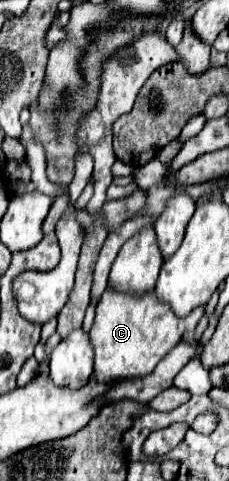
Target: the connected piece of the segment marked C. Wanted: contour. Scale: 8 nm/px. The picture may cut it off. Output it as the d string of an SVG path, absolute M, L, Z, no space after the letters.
M106 289L100 303L96 305L96 317L90 329L90 341L94 347L94 379L98 383L112 383L116 379L134 379L148 375L158 365L158 361L164 359L182 341L182 335L186 331L196 329L202 311L204 309L200 307L200 313L192 313L188 319L180 319L172 315L172 309L168 305L156 303L156 299L152 299L152 293L142 295L140 299L128 299L128 295L112 295L112 291Z

